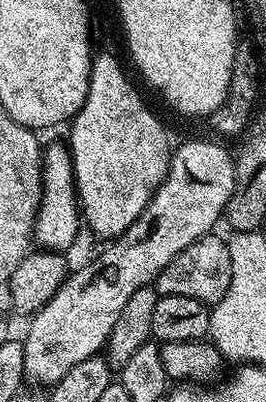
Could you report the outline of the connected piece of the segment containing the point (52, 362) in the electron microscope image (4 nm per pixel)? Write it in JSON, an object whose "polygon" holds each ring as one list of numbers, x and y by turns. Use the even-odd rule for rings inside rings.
{"polygon":[[191,139,174,148,171,152,171,164,167,170,167,176,163,178,163,184,157,189,157,193,149,201,149,205,125,229,125,233,119,238,110,240,107,247,92,263,79,267,70,272,67,280,53,293,53,297,37,314,30,316,27,327,27,336,22,336,21,342,25,349,24,380,31,383,47,383,53,385,77,365,77,361,85,361,89,357,100,354,107,346,107,338,117,322,117,316,121,314,121,308,125,301,137,293,137,289,149,287,155,279,181,253,181,249,187,249,193,241,197,241,202,235,212,234,216,230,215,222,224,218,227,210,227,202,235,188,235,160,232,152,226,151,219,143,210,143,207,139]]}

